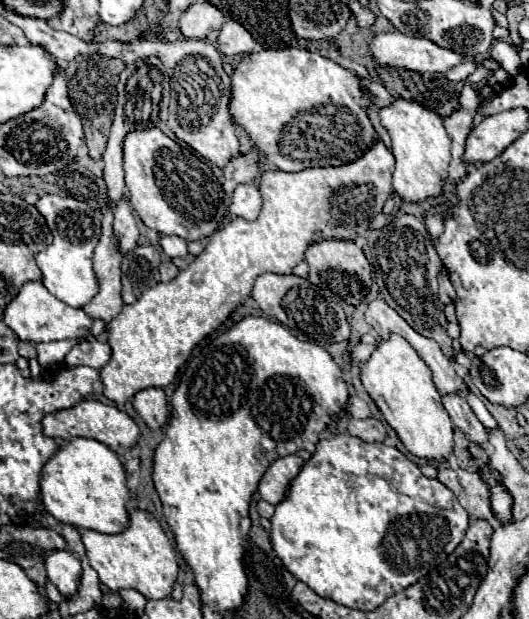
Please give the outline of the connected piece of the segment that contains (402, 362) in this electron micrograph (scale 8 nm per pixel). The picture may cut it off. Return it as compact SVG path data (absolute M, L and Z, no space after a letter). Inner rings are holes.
M392 335L388 341L382 341L372 357L362 365L362 383L378 409L382 411L388 425L398 433L404 447L420 457L444 463L454 451L454 425L440 403L440 393L432 381L432 371L414 351L414 347Z

